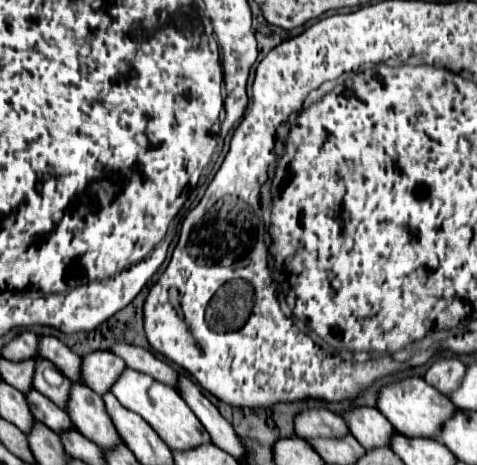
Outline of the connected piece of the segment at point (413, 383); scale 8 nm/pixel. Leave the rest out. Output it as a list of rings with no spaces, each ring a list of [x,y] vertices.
[[[406,377],[392,381],[390,385],[384,385],[378,389],[376,395],[376,409],[388,417],[392,427],[408,437],[438,437],[440,425],[454,413],[454,405],[450,405],[450,399],[444,397],[440,391],[430,387],[422,377]]]

